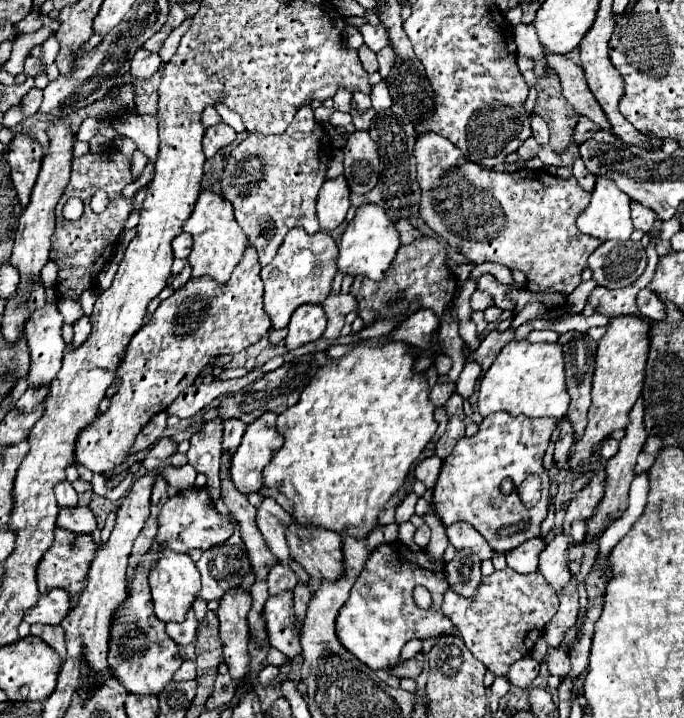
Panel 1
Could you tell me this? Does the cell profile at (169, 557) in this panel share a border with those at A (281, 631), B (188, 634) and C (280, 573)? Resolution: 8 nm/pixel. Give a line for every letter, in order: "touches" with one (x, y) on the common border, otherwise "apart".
A: apart
B: touches (182, 620)
C: apart

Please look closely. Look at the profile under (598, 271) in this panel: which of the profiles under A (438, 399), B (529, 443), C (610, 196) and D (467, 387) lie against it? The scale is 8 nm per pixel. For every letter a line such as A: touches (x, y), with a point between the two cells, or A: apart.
A: apart
B: apart
C: touches (615, 240)
D: apart

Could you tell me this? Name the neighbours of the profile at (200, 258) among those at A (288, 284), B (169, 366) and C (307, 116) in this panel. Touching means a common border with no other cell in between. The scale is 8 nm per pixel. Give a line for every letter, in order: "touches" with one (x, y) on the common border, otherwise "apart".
A: apart
B: touches (230, 274)
C: touches (234, 216)

